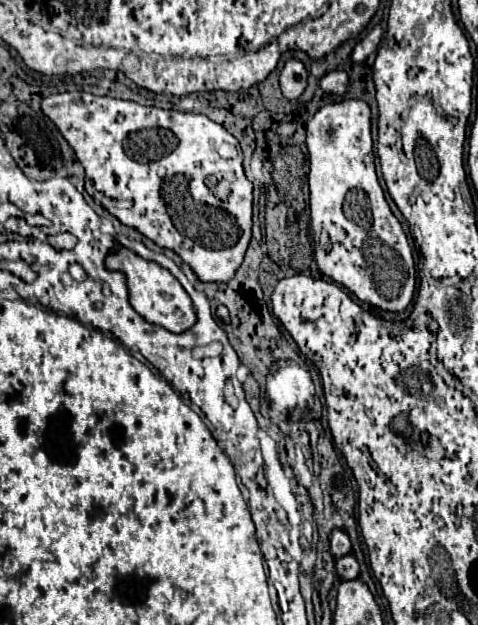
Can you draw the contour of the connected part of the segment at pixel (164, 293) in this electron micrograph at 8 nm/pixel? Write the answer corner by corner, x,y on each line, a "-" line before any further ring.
116,247
116,251
108,255
106,267
120,269
126,273
130,303
148,323
160,325
172,333
184,333
196,323
196,311
192,305
192,299
184,291
184,287
172,277
170,271
166,271
160,265
154,265
152,261
146,261
146,259
130,253
128,249
122,249
122,247

